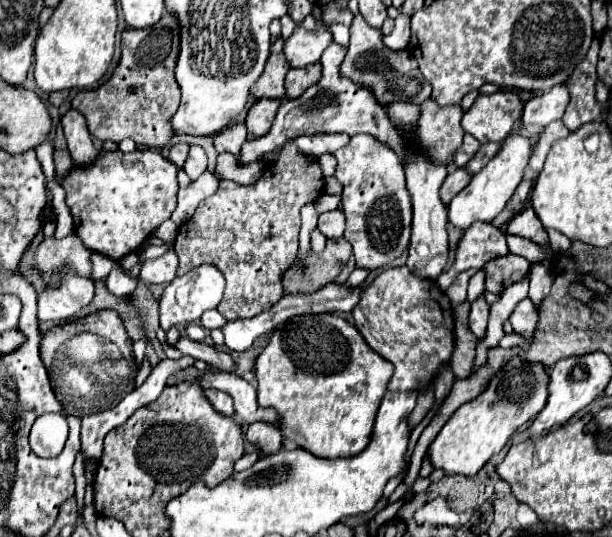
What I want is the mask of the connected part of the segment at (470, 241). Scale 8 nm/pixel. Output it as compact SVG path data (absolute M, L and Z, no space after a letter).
M475 221L471 227L465 229L457 251L455 251L455 265L451 267L451 271L443 273L437 279L437 285L445 291L451 283L453 277L465 269L481 269L487 261L497 259L497 257L505 257L509 253L507 243L505 243L505 235L493 227L491 223L481 223Z

